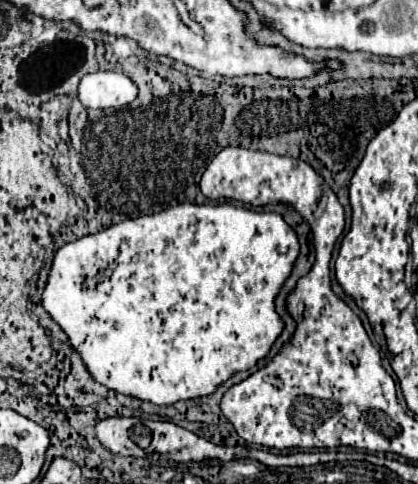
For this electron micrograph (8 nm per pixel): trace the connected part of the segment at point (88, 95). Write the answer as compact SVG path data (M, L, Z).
M117 72L85 74L79 82L77 98L85 108L121 108L133 102L137 86Z

